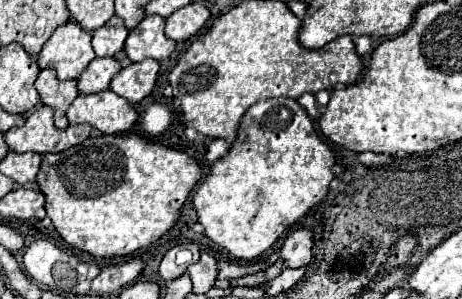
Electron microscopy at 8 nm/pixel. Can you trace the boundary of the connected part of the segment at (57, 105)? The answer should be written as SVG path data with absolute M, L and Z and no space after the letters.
M43 69L35 81L35 89L41 97L41 103L55 111L55 125L65 129L69 121L65 119L65 111L69 103L79 95L75 81L59 81L53 69Z

